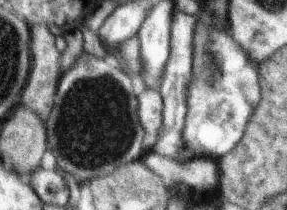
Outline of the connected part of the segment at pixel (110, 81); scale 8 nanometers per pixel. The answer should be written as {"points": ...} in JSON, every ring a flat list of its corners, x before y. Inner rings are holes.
{"points":[[83,54,73,66,63,70,54,109,46,122,46,133,49,155,54,159,54,164,74,176,80,184,88,184,94,178,112,174,120,166,141,160,145,132,139,122,138,102,131,79,102,58]]}

